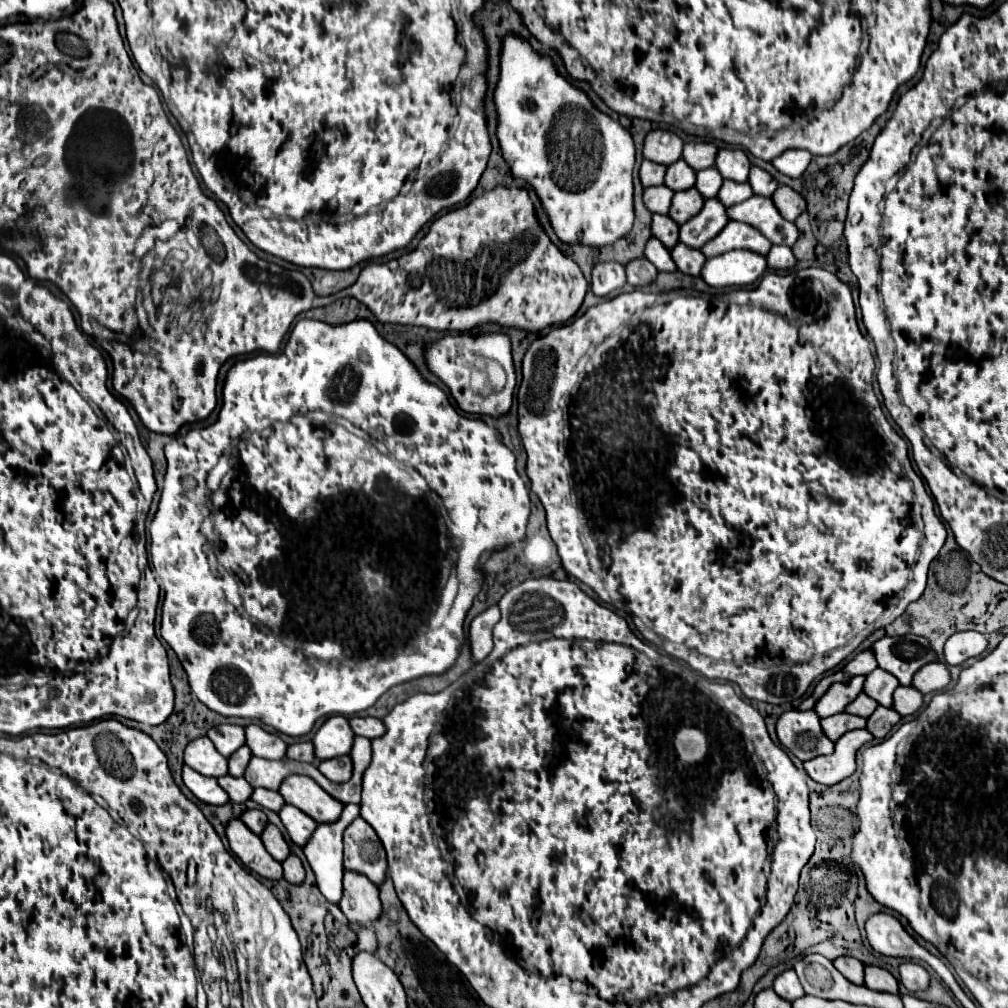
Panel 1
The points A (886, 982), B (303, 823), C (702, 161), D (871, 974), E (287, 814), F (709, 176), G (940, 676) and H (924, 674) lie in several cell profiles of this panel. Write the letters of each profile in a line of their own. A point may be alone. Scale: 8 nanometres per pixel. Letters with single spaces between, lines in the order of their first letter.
A D
B E
C
F
G H

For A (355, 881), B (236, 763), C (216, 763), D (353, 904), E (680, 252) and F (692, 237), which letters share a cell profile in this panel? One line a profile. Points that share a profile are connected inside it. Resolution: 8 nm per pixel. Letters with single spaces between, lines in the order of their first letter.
A D
B
C
E
F

